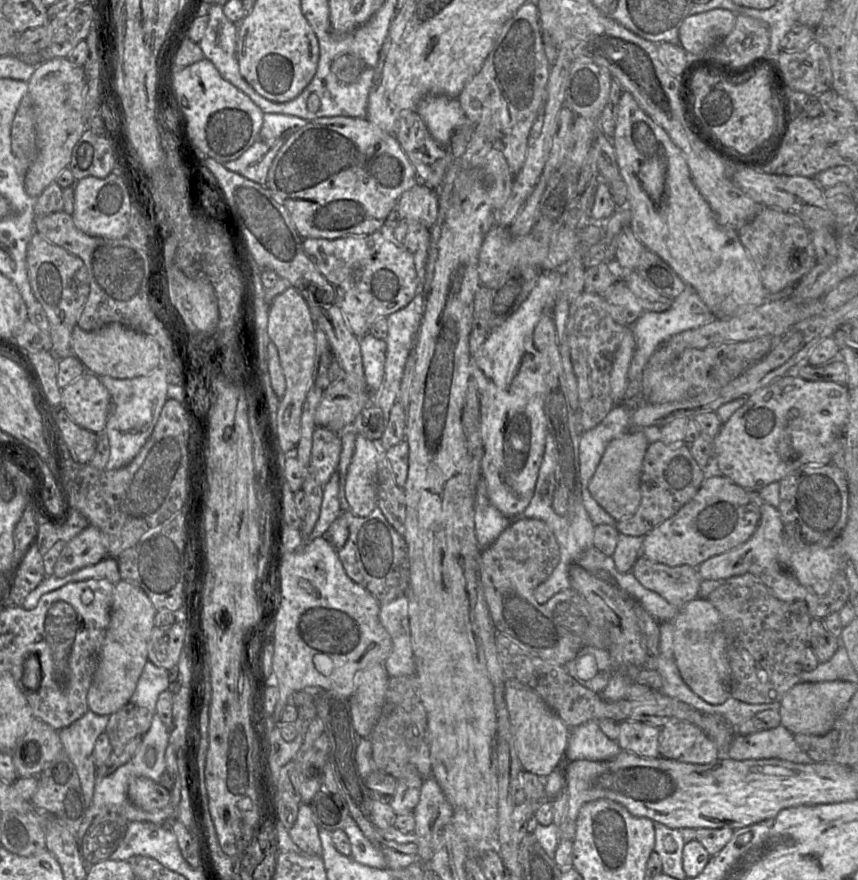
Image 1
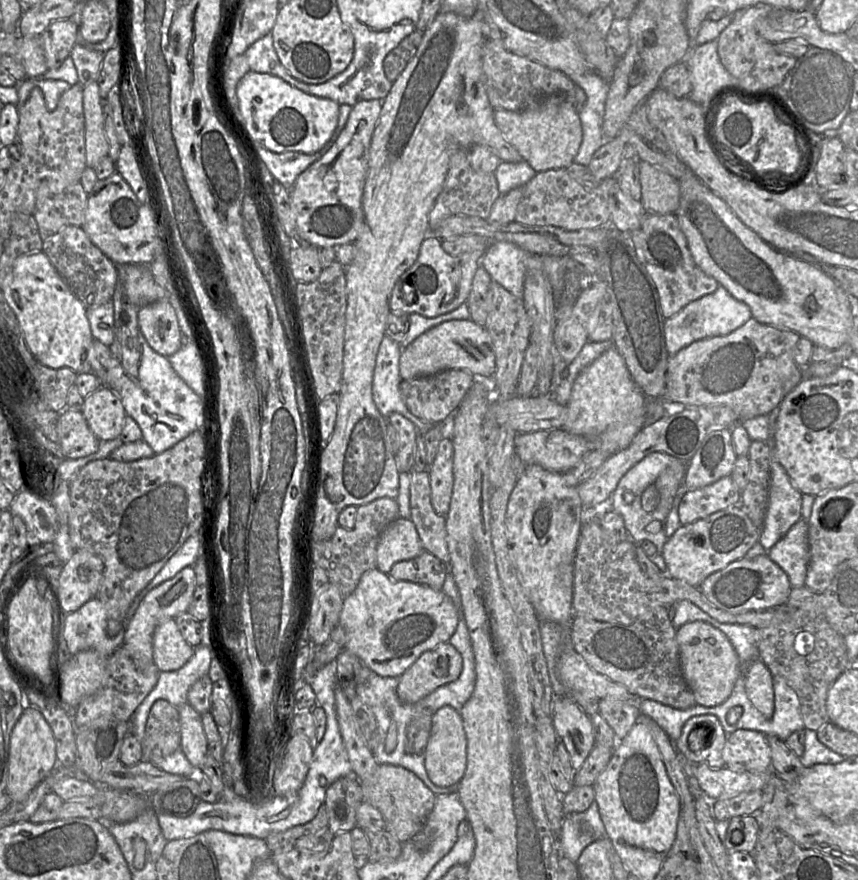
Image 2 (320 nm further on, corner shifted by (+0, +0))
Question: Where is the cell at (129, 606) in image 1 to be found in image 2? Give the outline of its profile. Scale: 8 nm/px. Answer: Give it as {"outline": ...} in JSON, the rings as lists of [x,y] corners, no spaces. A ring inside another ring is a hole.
{"outline":[[[192,566],[179,571],[173,578],[166,580],[150,590],[134,614],[128,619],[124,627],[123,647],[128,650],[137,669],[155,666],[153,659],[153,635],[156,627],[168,619],[175,619],[187,611],[196,587],[196,576]]]}

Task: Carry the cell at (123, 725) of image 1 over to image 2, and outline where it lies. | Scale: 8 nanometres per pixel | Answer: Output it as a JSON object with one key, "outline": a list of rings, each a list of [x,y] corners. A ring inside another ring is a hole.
{"outline":[[[164,699],[155,701],[149,711],[140,742],[144,761],[157,761],[180,748],[178,707]]]}

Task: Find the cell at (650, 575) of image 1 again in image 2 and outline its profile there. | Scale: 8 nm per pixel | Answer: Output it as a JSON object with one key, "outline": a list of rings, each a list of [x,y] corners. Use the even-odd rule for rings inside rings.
{"outline":[[[767,554],[731,562],[725,568],[710,574],[698,587],[712,605],[730,613],[782,606],[787,602],[792,588],[788,575]]]}

